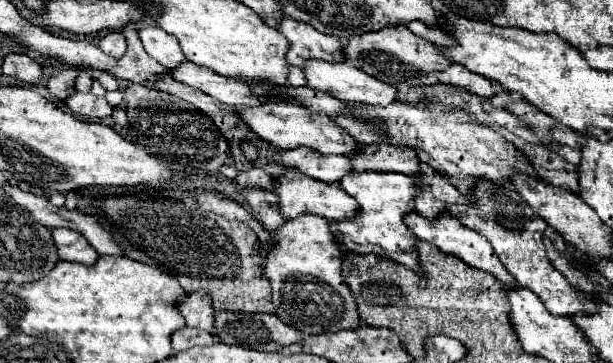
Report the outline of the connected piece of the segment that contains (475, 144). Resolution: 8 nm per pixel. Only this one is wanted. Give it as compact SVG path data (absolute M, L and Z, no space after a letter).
M394 100L388 108L382 106L368 106L368 104L348 104L348 116L338 116L334 122L338 126L342 126L354 140L358 140L358 144L376 144L376 142L388 142L388 144L396 144L396 146L410 146L416 150L418 158L426 164L430 164L436 172L440 172L444 178L452 180L452 184L456 184L456 188L462 194L470 194L472 192L472 184L480 178L488 178L494 182L508 182L512 170L528 170L532 172L532 168L528 166L528 160L524 154L520 154L510 142L506 142L504 138L500 138L500 134L492 128L480 126L472 114L468 110L462 108L450 108L450 110L440 110L440 116L436 116L432 112L432 102L420 100L414 104L408 102L400 102Z

